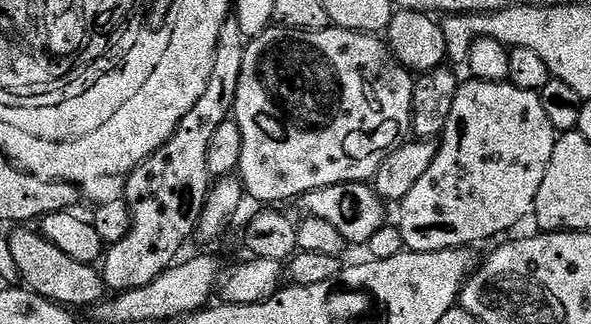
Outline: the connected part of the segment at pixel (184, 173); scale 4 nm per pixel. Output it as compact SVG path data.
M236 18L226 20L219 34L219 46L215 50L215 66L211 66L211 82L203 90L203 98L179 122L175 134L155 154L151 154L130 172L124 181L123 199L131 210L131 230L123 242L108 245L99 271L110 293L130 292L155 282L182 255L181 247L197 231L197 223L203 214L203 206L209 198L211 177L207 166L207 146L215 130L232 113L239 90L239 74L243 74L243 54L247 38L241 32Z

